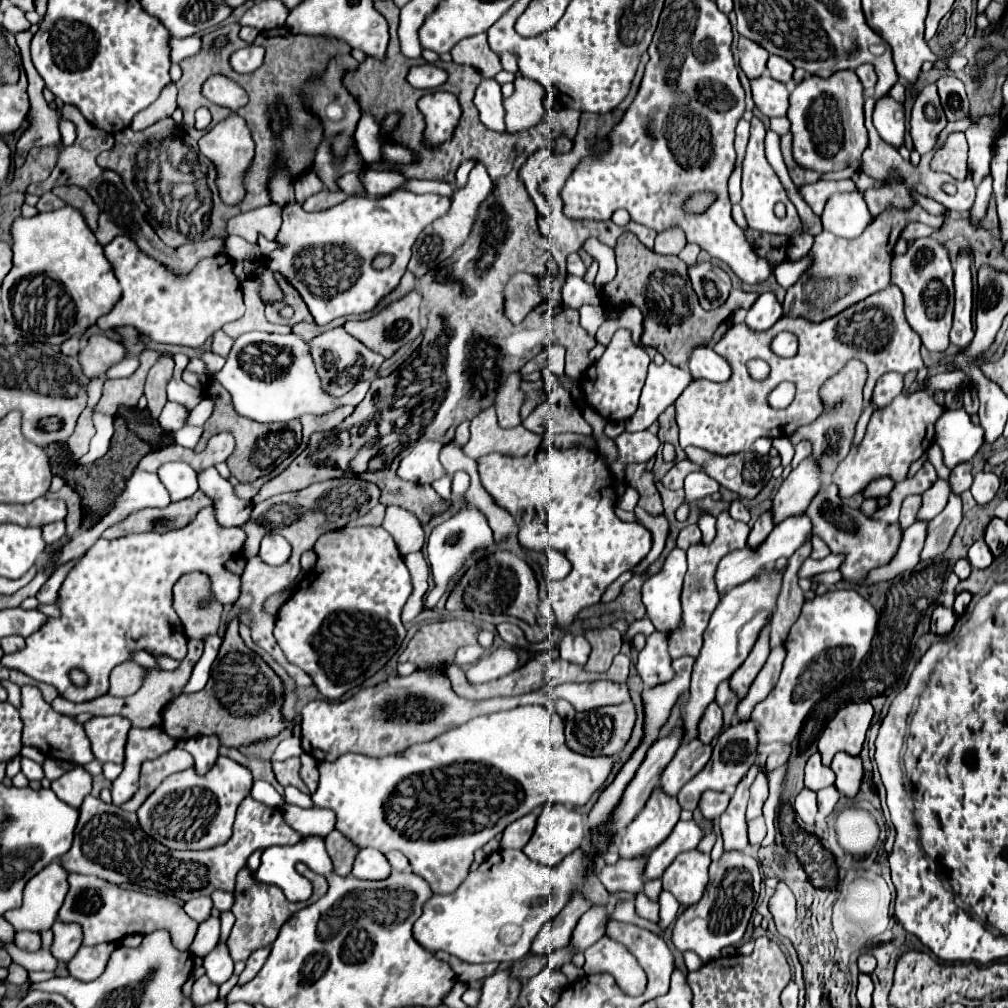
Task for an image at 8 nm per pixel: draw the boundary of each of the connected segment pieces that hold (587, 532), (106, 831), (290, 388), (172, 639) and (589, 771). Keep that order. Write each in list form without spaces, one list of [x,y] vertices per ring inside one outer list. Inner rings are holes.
[[[577,447],[577,449],[547,449],[533,455],[525,455],[519,459],[511,459],[507,455],[487,455],[477,461],[479,475],[487,493],[501,503],[505,509],[517,513],[519,509],[535,509],[545,507],[551,521],[551,539],[553,547],[561,553],[567,551],[567,559],[571,561],[571,575],[561,581],[551,581],[551,603],[553,611],[559,617],[561,627],[567,627],[575,615],[589,605],[599,603],[603,591],[609,583],[613,583],[621,573],[633,569],[651,549],[651,533],[637,523],[625,523],[613,513],[615,505],[615,487],[613,477],[605,465],[605,461],[591,449]]]
[[[87,795],[79,807],[73,847],[61,857],[61,863],[73,873],[97,875],[115,885],[135,883],[189,901],[199,895],[211,895],[215,889],[233,891],[235,877],[247,865],[253,851],[271,845],[295,845],[297,841],[299,833],[285,823],[279,809],[245,797],[237,809],[233,837],[227,843],[207,851],[171,851],[141,829],[135,813],[125,813],[117,805],[107,805],[101,799]]]
[[[253,331],[253,333],[245,333],[241,337],[237,337],[233,341],[233,347],[227,355],[227,361],[223,365],[221,371],[217,371],[213,375],[213,379],[217,379],[233,397],[233,407],[239,415],[249,417],[253,421],[261,421],[261,423],[287,423],[291,419],[299,419],[303,413],[313,413],[313,415],[323,415],[329,413],[331,409],[339,407],[339,405],[357,406],[365,397],[370,388],[370,381],[357,381],[346,396],[333,399],[329,395],[323,393],[321,383],[319,383],[319,375],[313,367],[313,359],[309,359],[309,347],[307,341],[297,339],[297,335],[289,333],[289,335],[271,335],[271,333],[261,333],[261,331]],[[249,343],[269,343],[275,345],[279,349],[289,349],[291,353],[291,363],[289,367],[283,369],[283,373],[271,381],[263,381],[259,377],[249,375],[247,371],[243,371],[243,367],[239,365],[239,353],[243,351],[243,347],[247,347]]]
[[[205,507],[197,513],[197,517],[183,529],[173,529],[165,533],[141,533],[127,535],[119,539],[99,539],[71,569],[61,591],[59,591],[59,607],[63,611],[61,619],[49,619],[47,627],[29,635],[25,639],[25,649],[17,653],[3,655],[1,663],[9,669],[17,669],[35,681],[43,681],[53,685],[61,697],[81,703],[101,697],[109,689],[109,673],[115,665],[129,661],[129,651],[143,649],[149,653],[165,653],[173,659],[183,659],[187,655],[187,637],[183,633],[181,621],[173,609],[173,585],[177,579],[191,571],[209,573],[215,597],[225,603],[235,603],[239,597],[241,579],[229,571],[225,571],[225,563],[233,557],[241,555],[241,547],[245,541],[245,533],[239,527],[221,527],[213,519],[213,507]],[[73,669],[81,669],[87,675],[85,687],[75,687],[67,683],[67,673]]]
[[[527,705],[527,707],[517,707],[517,709],[509,709],[509,711],[491,713],[491,715],[485,715],[485,717],[471,719],[469,723],[465,723],[461,727],[455,727],[455,729],[447,731],[445,735],[439,735],[433,741],[419,743],[415,747],[409,747],[409,749],[405,749],[401,753],[395,753],[395,755],[389,755],[389,757],[369,759],[365,755],[347,753],[347,755],[341,755],[333,763],[321,763],[319,765],[321,781],[319,781],[317,791],[311,795],[311,801],[313,801],[313,807],[331,809],[335,813],[335,817],[337,817],[335,829],[341,831],[353,845],[357,845],[357,847],[369,847],[371,845],[381,853],[393,851],[393,849],[405,853],[405,857],[411,863],[413,873],[421,875],[429,883],[433,893],[447,895],[447,893],[453,893],[465,881],[465,877],[469,873],[469,867],[473,863],[473,853],[477,849],[481,849],[489,839],[499,835],[509,823],[517,821],[519,817],[527,815],[531,809],[541,807],[543,803],[549,803],[549,801],[557,801],[557,803],[563,803],[563,805],[573,805],[573,807],[585,805],[589,801],[589,797],[605,783],[605,779],[607,779],[607,775],[609,775],[615,761],[617,761],[615,755],[613,757],[587,757],[587,755],[579,755],[579,753],[569,751],[569,747],[565,747],[565,741],[563,741],[563,721],[561,721],[561,717],[557,713],[545,711],[545,707]]]

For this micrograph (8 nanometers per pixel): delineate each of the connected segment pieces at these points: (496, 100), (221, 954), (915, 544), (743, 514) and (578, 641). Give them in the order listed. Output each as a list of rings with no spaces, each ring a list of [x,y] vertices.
[[[483,79],[475,91],[475,107],[481,113],[481,121],[493,131],[505,131],[501,107],[501,85],[495,79]]]
[[[217,943],[213,947],[213,951],[203,957],[203,967],[205,967],[207,977],[213,983],[217,983],[217,985],[225,983],[233,975],[233,959],[229,955],[227,945],[225,943]]]
[[[917,521],[909,529],[905,529],[895,557],[887,565],[871,569],[865,575],[861,585],[869,587],[869,585],[875,585],[875,583],[881,583],[881,581],[891,581],[897,575],[901,575],[905,571],[911,571],[919,563],[921,543],[925,543],[925,527],[927,527],[927,523]]]
[[[735,499],[733,503],[730,504],[729,514],[733,519],[737,519],[737,521],[743,521],[743,523],[749,523],[749,509],[739,501],[739,499]]]
[[[565,633],[565,637],[561,639],[561,659],[575,665],[585,665],[589,653],[591,645],[585,641],[585,637],[573,637]]]

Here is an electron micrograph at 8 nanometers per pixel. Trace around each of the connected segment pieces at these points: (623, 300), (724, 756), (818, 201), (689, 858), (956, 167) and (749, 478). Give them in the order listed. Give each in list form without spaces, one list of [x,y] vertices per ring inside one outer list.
[[[623,233],[615,245],[617,255],[617,275],[615,279],[603,287],[603,303],[605,307],[615,305],[625,309],[635,305],[643,313],[643,335],[641,343],[655,347],[671,365],[681,365],[689,359],[691,349],[703,345],[711,339],[713,331],[737,309],[737,307],[751,307],[757,299],[757,293],[745,293],[733,289],[729,299],[711,311],[705,311],[697,295],[689,283],[687,265],[677,255],[657,255],[655,251],[647,249],[633,233]]]
[[[739,721],[739,723],[731,725],[727,731],[723,731],[717,737],[717,743],[713,745],[713,755],[711,755],[709,765],[705,765],[679,791],[677,799],[679,799],[681,807],[689,809],[689,811],[695,811],[701,793],[707,791],[707,789],[713,789],[713,791],[729,791],[729,789],[733,789],[739,783],[739,779],[749,771],[749,767],[755,763],[755,749],[757,749],[757,725],[753,721]]]
[[[847,179],[847,181],[817,181],[813,185],[801,186],[801,195],[815,215],[823,213],[823,207],[833,193],[843,191],[857,191],[857,185],[851,179]]]
[[[699,849],[679,853],[675,861],[665,869],[661,881],[663,889],[673,893],[681,905],[693,905],[701,899],[707,887],[707,867],[711,859]]]
[[[949,133],[945,145],[931,159],[933,171],[945,171],[955,179],[965,179],[967,171],[967,139],[963,133]]]
[[[687,447],[685,453],[695,463],[701,463],[703,471],[719,485],[735,491],[743,499],[753,499],[771,479],[771,457],[753,451],[721,457],[697,447]]]

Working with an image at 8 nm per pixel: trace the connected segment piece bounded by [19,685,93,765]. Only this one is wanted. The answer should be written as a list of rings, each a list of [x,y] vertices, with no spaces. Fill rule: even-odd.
[[[21,687],[21,707],[19,707],[21,719],[23,719],[23,745],[37,747],[45,757],[55,761],[67,761],[67,763],[79,763],[87,765],[93,761],[91,743],[85,735],[85,729],[81,723],[75,721],[75,717],[61,715],[53,711],[53,707],[41,697],[41,691],[37,687]]]

